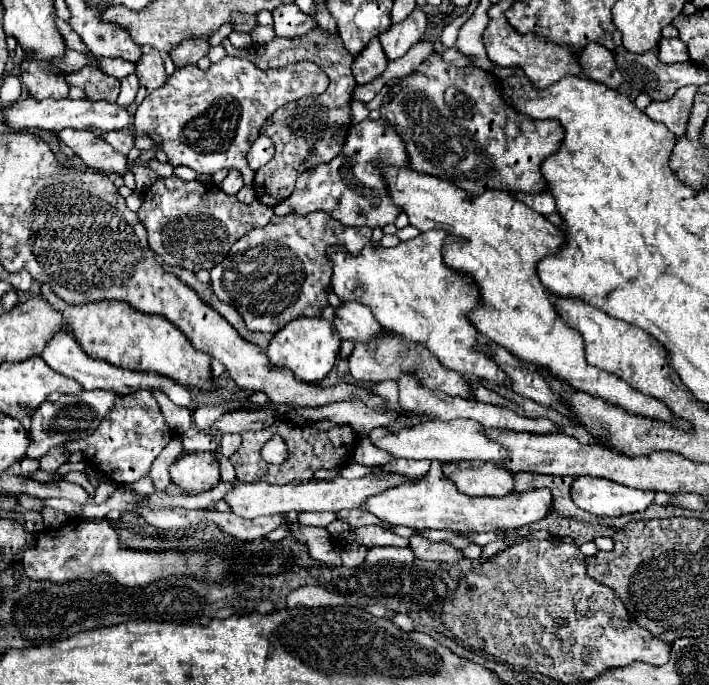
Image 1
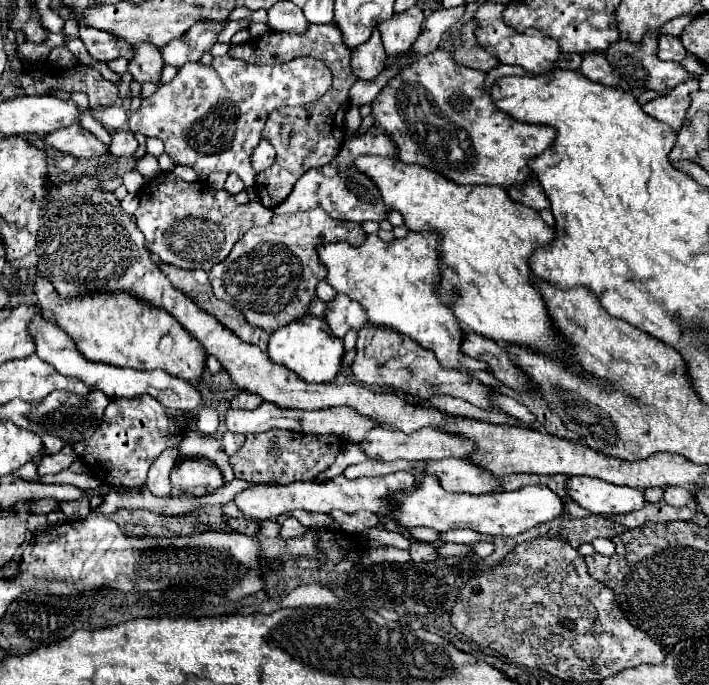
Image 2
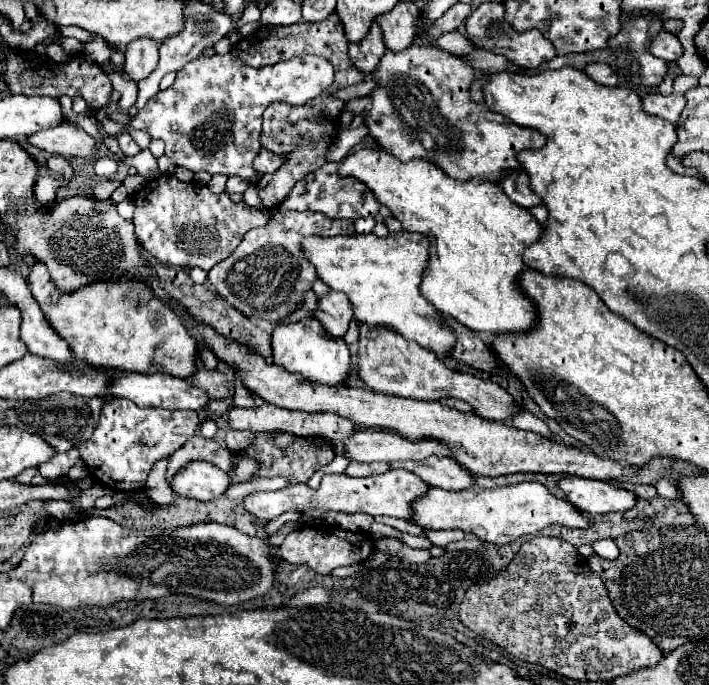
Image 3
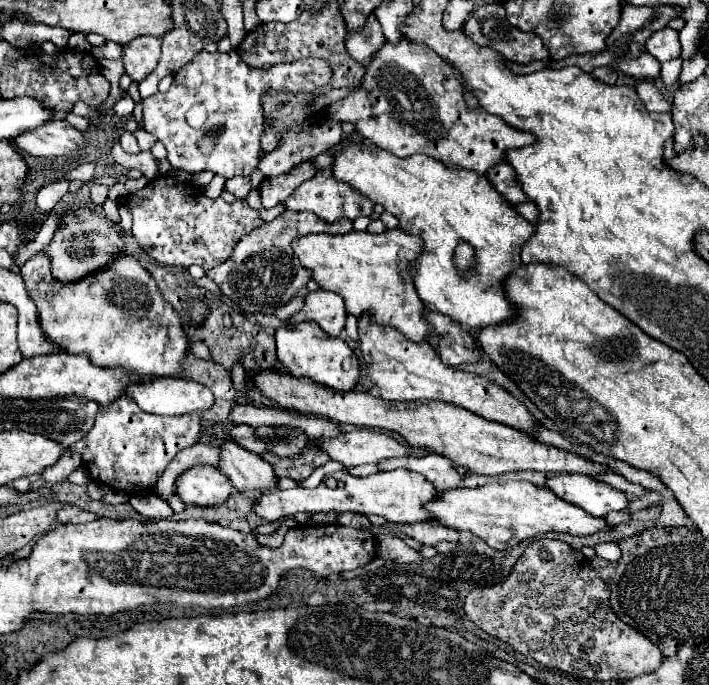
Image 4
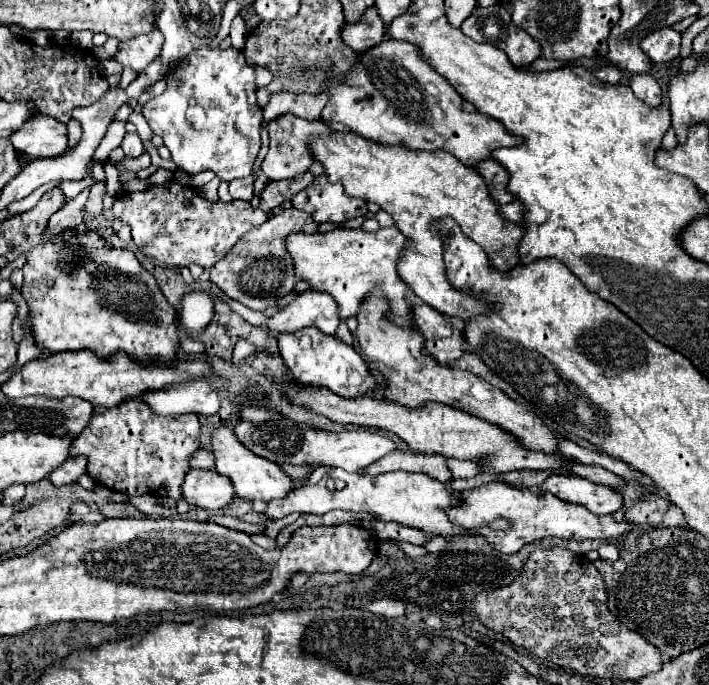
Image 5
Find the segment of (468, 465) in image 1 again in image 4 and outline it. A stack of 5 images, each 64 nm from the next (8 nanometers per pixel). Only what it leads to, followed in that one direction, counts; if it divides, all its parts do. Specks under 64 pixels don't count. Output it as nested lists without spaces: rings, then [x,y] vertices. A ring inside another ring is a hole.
[[[426,454],[422,458],[414,458],[414,456],[400,456],[400,458],[392,458],[392,460],[382,460],[376,464],[378,470],[396,470],[396,468],[406,468],[410,472],[418,472],[424,478],[428,478],[440,492],[452,490],[452,488],[460,488],[460,474],[456,474],[452,460],[440,456],[440,454]]]

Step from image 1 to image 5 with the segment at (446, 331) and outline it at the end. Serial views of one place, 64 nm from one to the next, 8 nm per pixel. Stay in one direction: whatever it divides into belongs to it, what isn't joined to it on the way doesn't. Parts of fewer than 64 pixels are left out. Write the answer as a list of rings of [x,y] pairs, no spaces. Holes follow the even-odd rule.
[[[396,226],[378,228],[374,232],[366,232],[362,228],[356,228],[356,230],[336,228],[326,234],[296,232],[296,234],[290,234],[286,240],[286,248],[288,248],[288,254],[292,256],[296,276],[308,282],[312,290],[330,294],[340,308],[340,320],[356,316],[360,310],[362,298],[372,288],[380,288],[390,300],[392,320],[396,324],[412,324],[410,304],[404,298],[410,288],[408,284],[400,280],[396,272],[396,262],[400,252],[404,250],[404,244],[406,244],[406,238]]]

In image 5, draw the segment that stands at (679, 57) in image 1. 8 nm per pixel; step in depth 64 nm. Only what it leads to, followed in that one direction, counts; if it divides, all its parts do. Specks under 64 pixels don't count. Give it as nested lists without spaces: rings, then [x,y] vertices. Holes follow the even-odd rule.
[[[662,28],[648,34],[640,48],[652,62],[670,62],[680,54],[680,34],[672,28]]]

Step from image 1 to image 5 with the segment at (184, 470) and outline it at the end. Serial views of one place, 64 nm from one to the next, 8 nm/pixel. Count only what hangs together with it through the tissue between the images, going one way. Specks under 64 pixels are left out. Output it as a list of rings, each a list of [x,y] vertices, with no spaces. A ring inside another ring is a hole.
[[[190,470],[182,484],[182,496],[192,506],[198,506],[204,510],[220,510],[228,506],[236,494],[232,488],[232,480],[228,480],[226,476],[220,476],[216,470]]]

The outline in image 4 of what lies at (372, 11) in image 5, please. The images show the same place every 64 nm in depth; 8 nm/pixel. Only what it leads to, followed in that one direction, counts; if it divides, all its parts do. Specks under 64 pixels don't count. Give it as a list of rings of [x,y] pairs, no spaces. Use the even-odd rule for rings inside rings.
[[[372,14],[372,16],[368,16],[368,24],[364,24],[364,28],[360,28],[360,32],[352,32],[346,36],[346,50],[354,60],[366,64],[382,48],[384,42],[386,42],[386,38],[382,34],[380,22]]]

